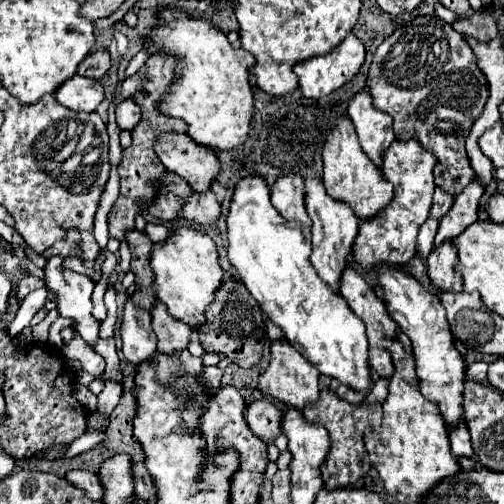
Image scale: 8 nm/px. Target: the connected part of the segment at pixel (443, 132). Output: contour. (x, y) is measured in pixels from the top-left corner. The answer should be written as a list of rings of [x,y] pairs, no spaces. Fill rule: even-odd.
[[[420,15],[420,17],[410,19],[410,21],[408,21],[408,27],[398,27],[398,29],[396,29],[396,31],[394,31],[384,43],[380,43],[380,47],[376,49],[374,59],[372,59],[372,65],[370,65],[370,71],[368,71],[368,91],[370,91],[370,95],[372,95],[374,107],[380,109],[380,111],[384,111],[384,113],[388,113],[388,115],[394,119],[394,133],[396,133],[396,137],[400,137],[402,141],[418,139],[420,145],[422,145],[424,149],[428,149],[428,151],[438,159],[438,165],[436,165],[436,169],[434,169],[436,185],[438,185],[440,189],[446,189],[448,195],[456,197],[456,193],[460,193],[460,189],[464,189],[464,185],[468,185],[468,181],[472,181],[472,173],[474,173],[474,169],[470,167],[470,161],[468,161],[468,155],[466,155],[464,143],[466,143],[466,137],[468,137],[468,133],[470,133],[474,121],[482,115],[484,105],[486,105],[486,101],[488,101],[488,97],[490,97],[488,81],[486,81],[484,73],[478,69],[478,65],[476,65],[476,57],[474,57],[470,45],[466,43],[464,35],[456,33],[456,31],[452,29],[452,25],[448,25],[446,21],[442,21],[442,19],[436,17],[436,15]]]

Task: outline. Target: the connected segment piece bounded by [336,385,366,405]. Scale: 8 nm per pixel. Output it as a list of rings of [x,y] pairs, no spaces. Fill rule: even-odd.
[[[340,385],[340,387],[336,389],[336,395],[338,395],[340,399],[352,403],[352,405],[360,405],[360,403],[364,401],[364,397],[366,397],[366,393],[356,393],[356,391],[352,391],[352,389],[344,387],[344,385]]]

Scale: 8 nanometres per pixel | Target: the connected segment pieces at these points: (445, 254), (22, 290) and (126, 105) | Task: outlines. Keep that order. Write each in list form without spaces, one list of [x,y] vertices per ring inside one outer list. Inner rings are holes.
[[[454,239],[444,241],[440,249],[434,249],[428,257],[428,277],[432,279],[434,289],[462,291],[462,277],[456,273],[458,253]]]
[[[28,275],[28,277],[24,277],[24,279],[20,281],[18,291],[16,291],[16,297],[22,301],[22,299],[24,299],[24,295],[28,295],[30,291],[34,291],[34,289],[38,289],[38,287],[44,287],[44,281],[42,281],[42,279],[38,279],[38,277]]]
[[[132,97],[124,99],[116,107],[116,121],[120,129],[134,129],[140,121],[140,107],[132,101]]]

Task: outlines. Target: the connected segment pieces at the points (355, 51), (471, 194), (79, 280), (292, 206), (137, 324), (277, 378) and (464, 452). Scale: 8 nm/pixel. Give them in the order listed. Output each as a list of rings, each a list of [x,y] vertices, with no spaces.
[[[350,33],[334,51],[330,51],[328,55],[322,55],[322,57],[312,57],[312,59],[306,59],[302,63],[296,63],[294,65],[294,73],[298,75],[298,83],[300,83],[300,91],[304,97],[312,97],[312,99],[320,99],[320,97],[326,97],[330,95],[332,91],[340,89],[344,83],[352,81],[354,75],[360,71],[360,67],[364,65],[364,55],[366,55],[366,49],[364,49],[364,43],[354,35]]]
[[[474,179],[456,199],[452,209],[444,215],[440,221],[440,229],[436,235],[436,245],[442,243],[448,237],[460,235],[468,225],[472,225],[478,219],[478,201],[482,197],[484,189],[482,185]]]
[[[64,257],[48,259],[46,287],[58,297],[58,311],[62,317],[72,319],[72,329],[86,341],[88,347],[94,347],[100,339],[100,321],[92,315],[92,291],[94,281],[86,275],[74,273],[62,267]]]
[[[284,175],[270,189],[272,205],[286,221],[300,221],[306,227],[312,225],[304,205],[304,179],[300,175]]]
[[[132,301],[126,303],[120,335],[122,335],[122,353],[128,363],[138,367],[140,363],[152,359],[156,349],[156,335],[152,333],[152,317],[148,311],[140,311],[132,305]]]
[[[280,339],[280,341],[272,343],[272,361],[270,361],[268,369],[260,375],[258,389],[302,413],[308,403],[316,403],[320,399],[318,377],[320,377],[320,373],[296,349],[292,349],[292,345],[286,339]]]
[[[460,423],[456,429],[450,431],[450,447],[452,447],[452,455],[456,459],[460,459],[460,457],[476,459],[476,453],[472,453],[472,445],[470,445],[470,433],[464,423]]]

